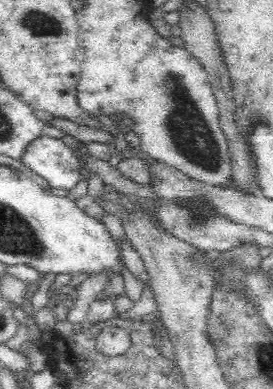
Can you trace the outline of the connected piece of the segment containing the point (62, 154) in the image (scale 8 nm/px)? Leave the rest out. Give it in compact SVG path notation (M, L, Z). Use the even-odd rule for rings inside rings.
M49 136L36 138L26 149L23 163L46 179L54 191L66 194L80 181L81 164L66 141Z

